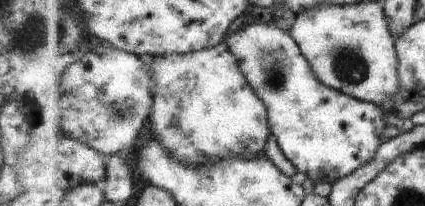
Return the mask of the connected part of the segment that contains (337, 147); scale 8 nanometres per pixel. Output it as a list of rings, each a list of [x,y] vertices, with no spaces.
[[[275,22],[258,23],[233,33],[225,41],[240,60],[249,82],[268,106],[272,132],[284,154],[299,172],[305,173],[315,184],[331,182],[334,185],[376,158],[381,145],[387,140],[385,134],[388,122],[385,109],[327,86],[317,76],[313,65],[291,32],[283,30]]]

